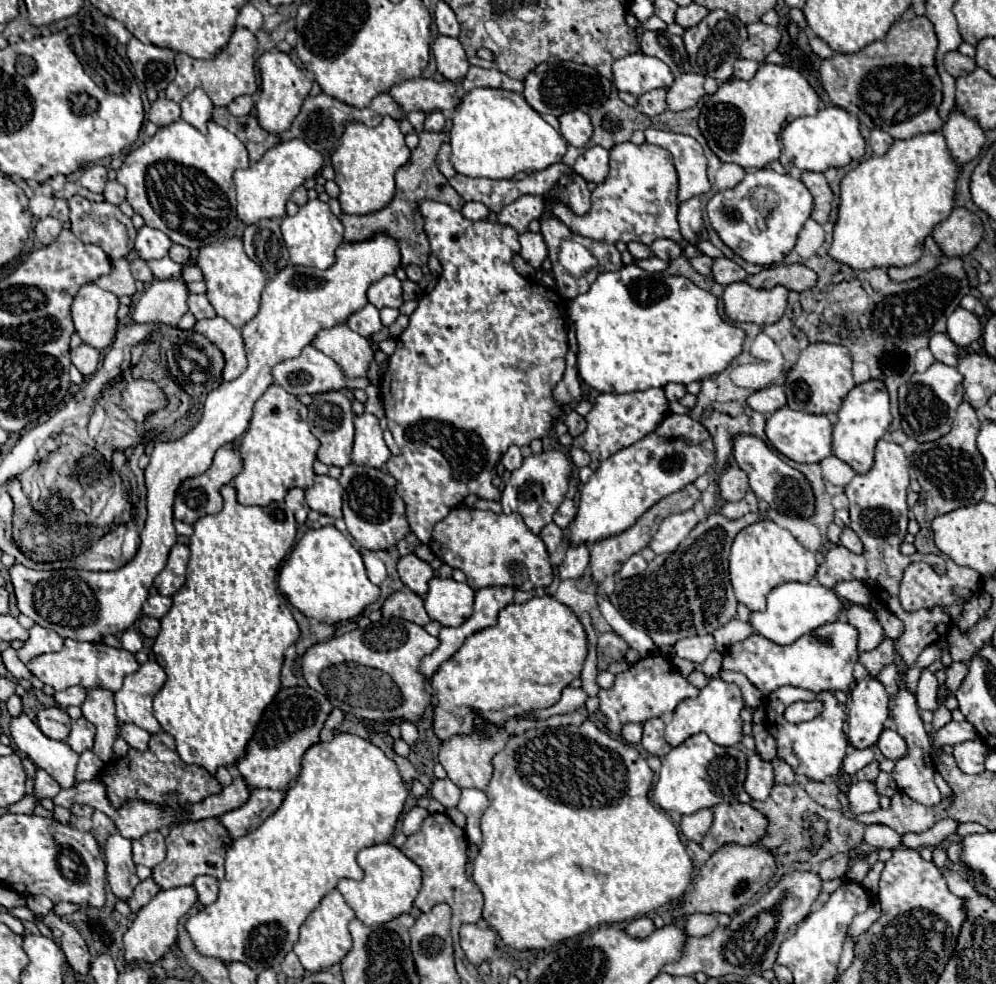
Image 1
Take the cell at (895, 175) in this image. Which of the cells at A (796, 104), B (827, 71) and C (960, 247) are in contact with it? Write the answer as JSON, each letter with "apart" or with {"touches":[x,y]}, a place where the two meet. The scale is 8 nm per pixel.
{"A":"apart","B":{"touches":[917,134]},"C":{"touches":[943,221]}}

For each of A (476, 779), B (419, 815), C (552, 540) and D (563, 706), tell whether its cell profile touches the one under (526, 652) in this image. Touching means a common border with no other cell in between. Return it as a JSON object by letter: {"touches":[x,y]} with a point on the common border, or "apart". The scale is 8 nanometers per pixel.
{"A":{"touches":[475,733]},"B":"apart","C":"apart","D":{"touches":[554,702]}}

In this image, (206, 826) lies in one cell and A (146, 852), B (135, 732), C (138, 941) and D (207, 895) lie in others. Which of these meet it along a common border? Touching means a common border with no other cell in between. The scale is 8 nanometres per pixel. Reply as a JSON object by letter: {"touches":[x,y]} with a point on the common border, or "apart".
{"A":{"touches":[165,853]},"B":"apart","C":{"touches":[176,886]},"D":{"touches":[205,874]}}

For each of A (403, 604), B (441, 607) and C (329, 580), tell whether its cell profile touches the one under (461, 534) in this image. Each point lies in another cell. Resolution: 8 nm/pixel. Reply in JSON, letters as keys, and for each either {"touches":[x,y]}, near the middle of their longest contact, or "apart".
{"A":"apart","B":{"touches":[470,586]},"C":"apart"}

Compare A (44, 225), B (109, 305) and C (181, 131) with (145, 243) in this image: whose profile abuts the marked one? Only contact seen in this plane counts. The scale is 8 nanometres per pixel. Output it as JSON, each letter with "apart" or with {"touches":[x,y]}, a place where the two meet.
{"A":"apart","B":"apart","C":{"touches":[160,230]}}

